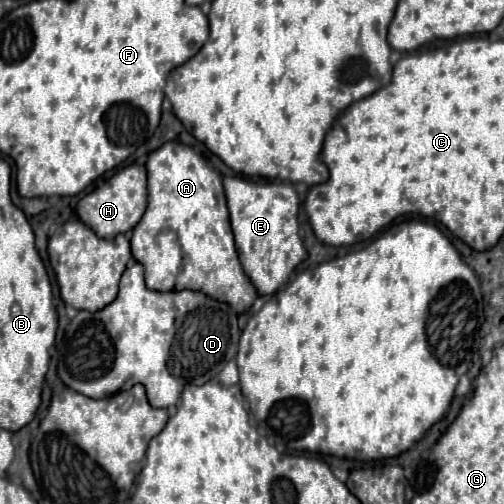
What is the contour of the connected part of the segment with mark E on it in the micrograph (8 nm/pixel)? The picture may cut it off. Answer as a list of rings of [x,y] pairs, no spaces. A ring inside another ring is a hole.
[[[225,176],[223,186],[227,194],[239,262],[259,294],[273,294],[277,292],[277,288],[287,284],[289,274],[295,270],[295,266],[307,258],[297,224],[297,192],[289,182],[263,184],[241,176]]]

